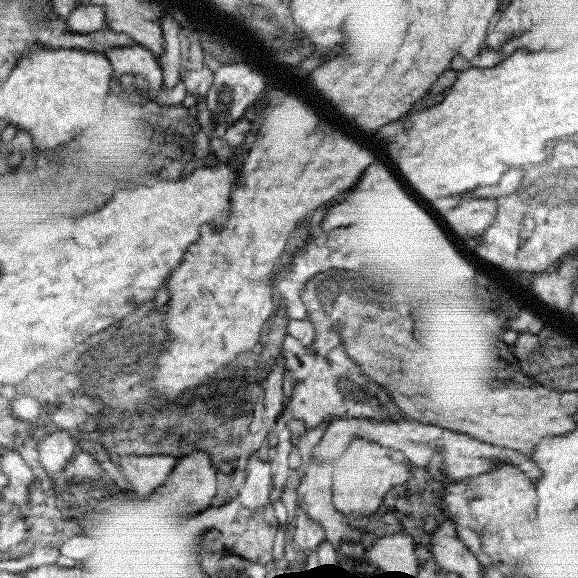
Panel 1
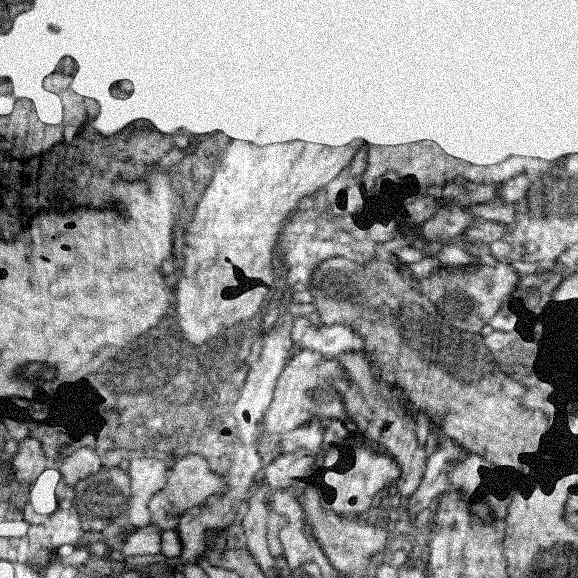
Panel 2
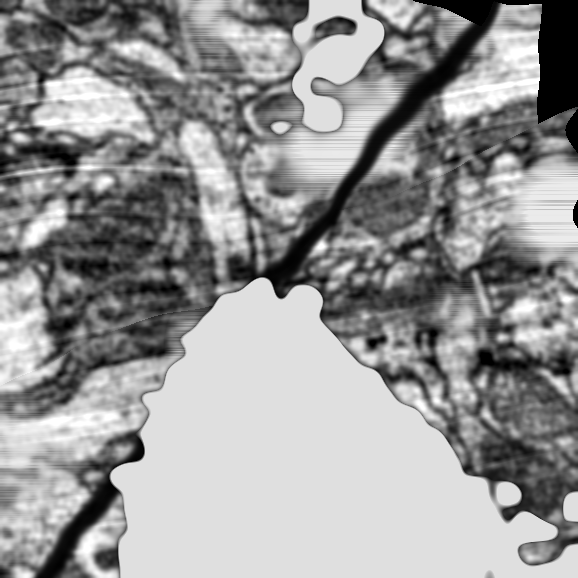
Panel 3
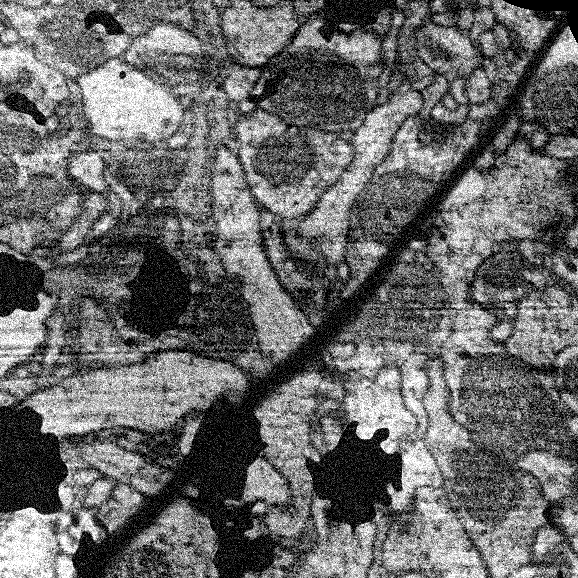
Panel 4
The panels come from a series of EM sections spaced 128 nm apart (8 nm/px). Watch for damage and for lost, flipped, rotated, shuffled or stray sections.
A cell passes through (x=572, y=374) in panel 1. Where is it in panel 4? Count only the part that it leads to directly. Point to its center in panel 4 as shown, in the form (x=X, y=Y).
(x=549, y=320)

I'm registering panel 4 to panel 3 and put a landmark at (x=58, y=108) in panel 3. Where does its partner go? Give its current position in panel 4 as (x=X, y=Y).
(x=86, y=107)

